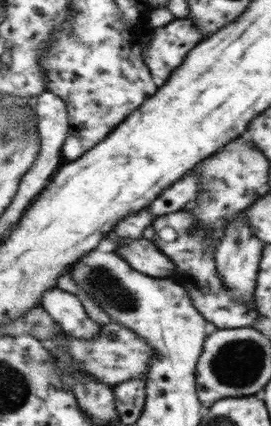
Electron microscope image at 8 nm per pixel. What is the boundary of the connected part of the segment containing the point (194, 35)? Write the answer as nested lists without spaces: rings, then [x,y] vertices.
[[[184,17],[146,36],[150,45],[142,57],[157,87],[164,85],[166,78],[184,62],[186,54],[204,38],[197,29],[190,18]]]

